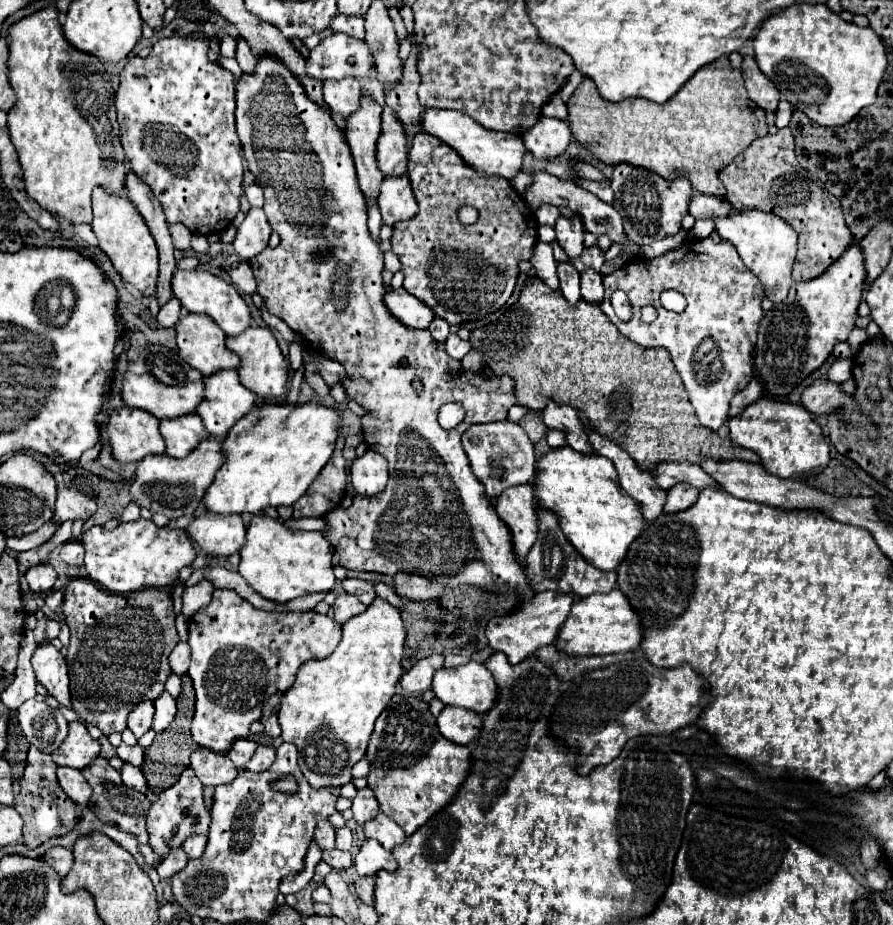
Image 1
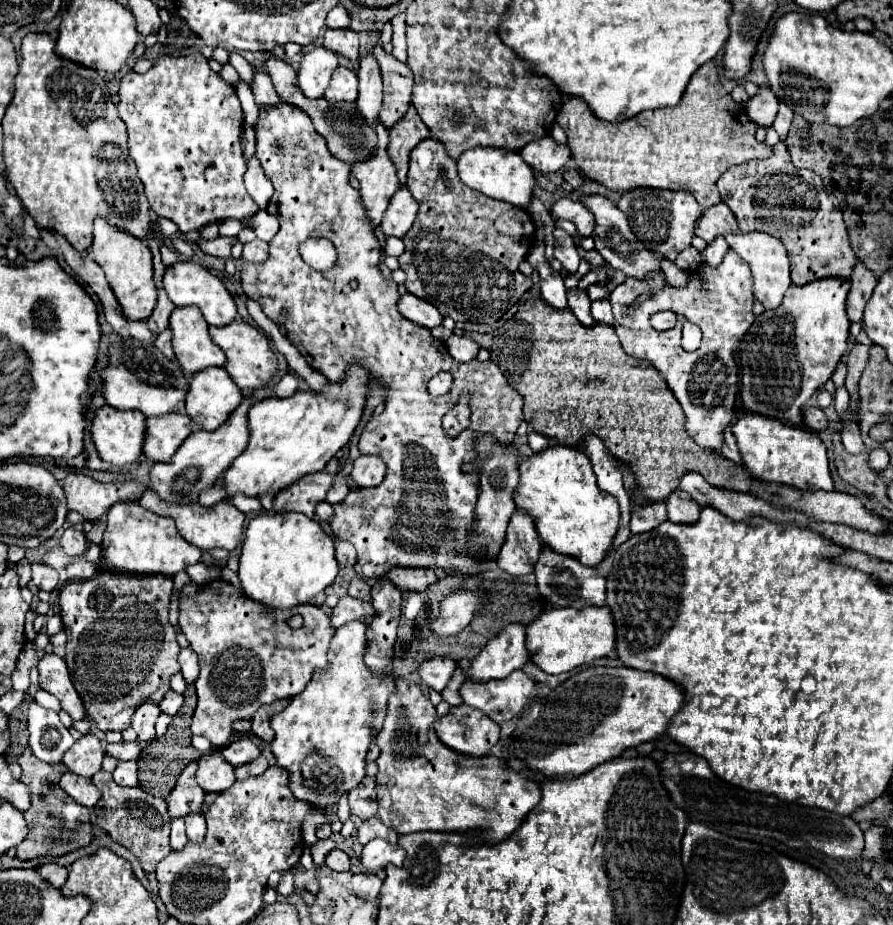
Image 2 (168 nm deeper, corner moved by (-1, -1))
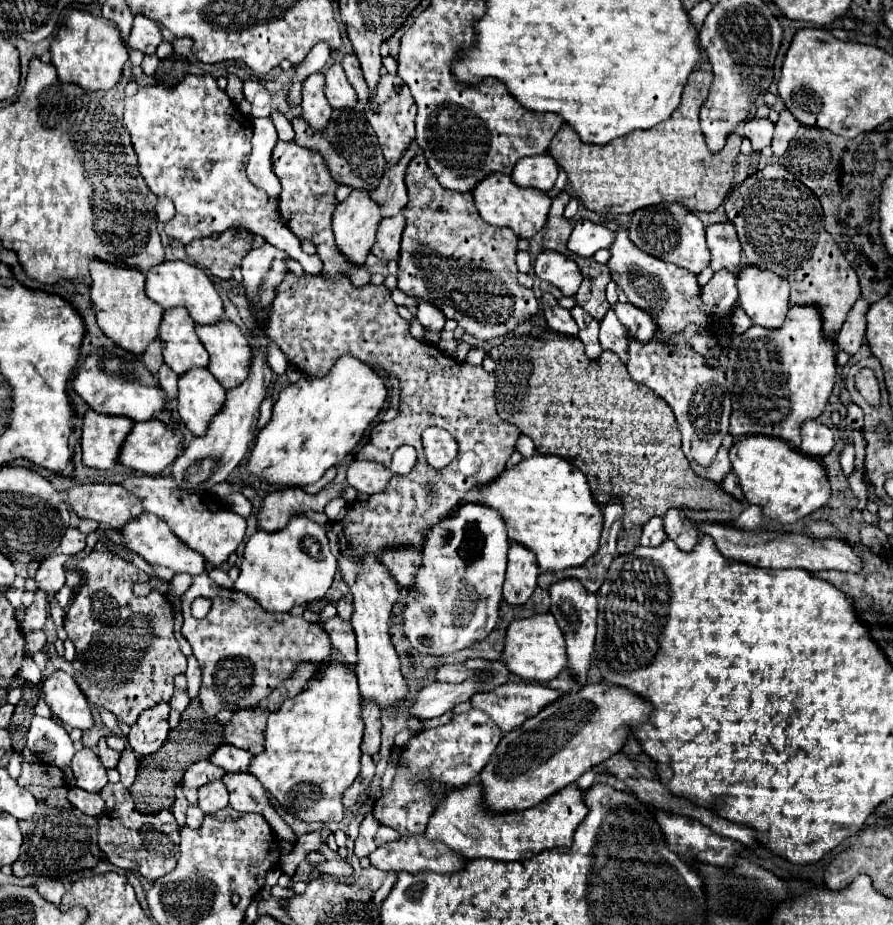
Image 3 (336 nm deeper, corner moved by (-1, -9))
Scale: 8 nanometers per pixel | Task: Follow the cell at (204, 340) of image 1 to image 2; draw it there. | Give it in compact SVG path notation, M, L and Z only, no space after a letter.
M194 305L176 307L170 315L174 355L186 373L226 365L226 353L214 345L208 327L200 309Z

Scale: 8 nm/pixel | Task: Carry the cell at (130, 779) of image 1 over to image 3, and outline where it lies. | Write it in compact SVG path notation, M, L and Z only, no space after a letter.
M126 749L124 753L122 753L122 757L120 757L120 763L118 763L118 773L120 773L120 781L122 781L122 785L124 787L130 787L132 783L134 783L134 779L136 779L136 771L138 771L138 757L134 755L134 751L132 749Z

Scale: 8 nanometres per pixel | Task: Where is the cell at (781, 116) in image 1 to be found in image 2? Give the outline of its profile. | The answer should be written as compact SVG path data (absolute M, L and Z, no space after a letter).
M780 103L780 109L778 109L778 115L776 115L776 119L774 119L774 123L772 123L772 127L776 129L776 133L780 135L780 139L784 141L786 139L786 133L788 133L788 129L790 129L792 120L794 118L794 112L788 105L784 105L784 103Z

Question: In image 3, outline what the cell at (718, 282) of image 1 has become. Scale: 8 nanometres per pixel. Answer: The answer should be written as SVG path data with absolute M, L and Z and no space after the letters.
M690 325L684 333L676 337L676 345L662 345L652 339L648 345L642 345L628 337L628 373L634 381L650 387L658 397L662 397L674 411L680 433L682 433L682 451L690 461L692 471L716 485L722 485L724 477L730 473L728 451L734 445L734 437L728 433L730 419L730 395L726 395L726 377L722 367L710 367L702 355L696 355L688 343L696 335L696 325Z

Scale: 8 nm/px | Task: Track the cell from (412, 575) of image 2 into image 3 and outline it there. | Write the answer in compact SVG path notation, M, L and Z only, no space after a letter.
M400 545L398 549L388 549L388 553L382 553L380 561L400 587L410 587L418 571L420 551L414 545Z

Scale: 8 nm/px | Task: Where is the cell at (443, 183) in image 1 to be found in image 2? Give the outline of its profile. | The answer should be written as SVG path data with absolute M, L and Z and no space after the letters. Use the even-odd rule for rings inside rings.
M432 137L420 141L410 153L410 171L406 187L412 191L412 197L420 203L418 217L412 229L404 235L406 251L398 257L400 269L406 273L408 293L432 303L438 307L440 315L452 317L454 321L470 323L494 323L498 321L520 297L532 287L532 279L518 271L518 265L528 257L534 241L536 225L528 211L518 209L506 201L494 201L470 187L466 187L456 173L456 161L446 153L440 141ZM446 169L452 189L446 189L442 183L440 171Z

